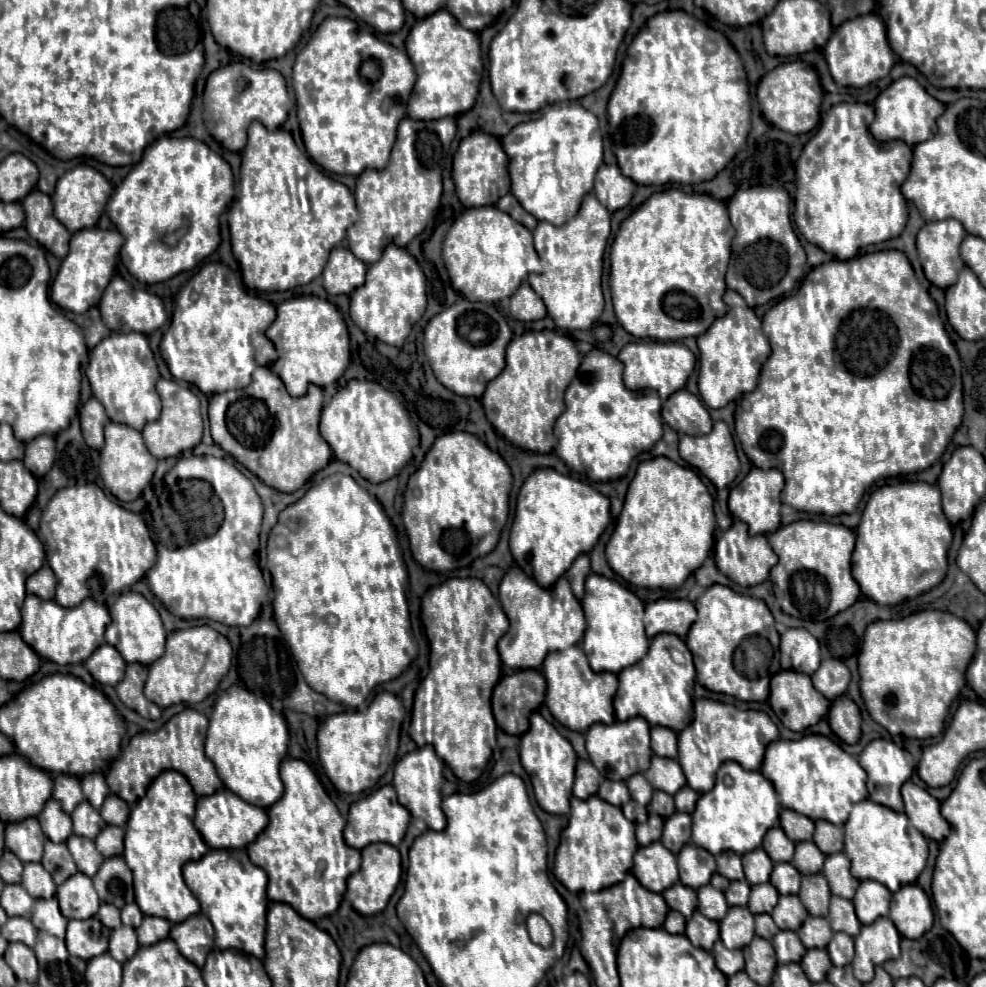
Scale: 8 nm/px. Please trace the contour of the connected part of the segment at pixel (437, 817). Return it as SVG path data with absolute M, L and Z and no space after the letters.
M423 746L405 754L395 766L393 788L399 796L401 806L405 806L413 818L423 820L431 830L437 832L443 830L447 824L445 814L441 810L441 782L443 782L443 760L435 754L433 746Z

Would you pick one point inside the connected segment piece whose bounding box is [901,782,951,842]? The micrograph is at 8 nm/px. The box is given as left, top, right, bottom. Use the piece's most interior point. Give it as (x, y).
(923, 810)

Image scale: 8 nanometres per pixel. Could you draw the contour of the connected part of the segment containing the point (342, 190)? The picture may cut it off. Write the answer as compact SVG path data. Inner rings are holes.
M253 122L247 134L247 146L241 152L241 192L228 210L233 256L241 266L243 284L263 292L305 286L321 276L331 248L347 238L349 226L357 220L355 198L347 186L325 176L295 146L289 132L269 132L261 122Z

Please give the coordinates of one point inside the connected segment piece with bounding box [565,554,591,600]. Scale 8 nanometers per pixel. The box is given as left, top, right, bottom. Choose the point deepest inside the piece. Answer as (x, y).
(576, 575)

